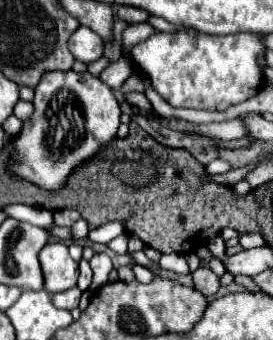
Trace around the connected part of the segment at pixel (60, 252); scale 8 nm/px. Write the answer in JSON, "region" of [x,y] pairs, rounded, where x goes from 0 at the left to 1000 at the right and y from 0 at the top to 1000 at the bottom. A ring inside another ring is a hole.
{"region":[[[176,715],[147,738],[147,779],[161,797],[161,850],[212,862],[278,844],[286,774],[256,756],[234,715]]]}

